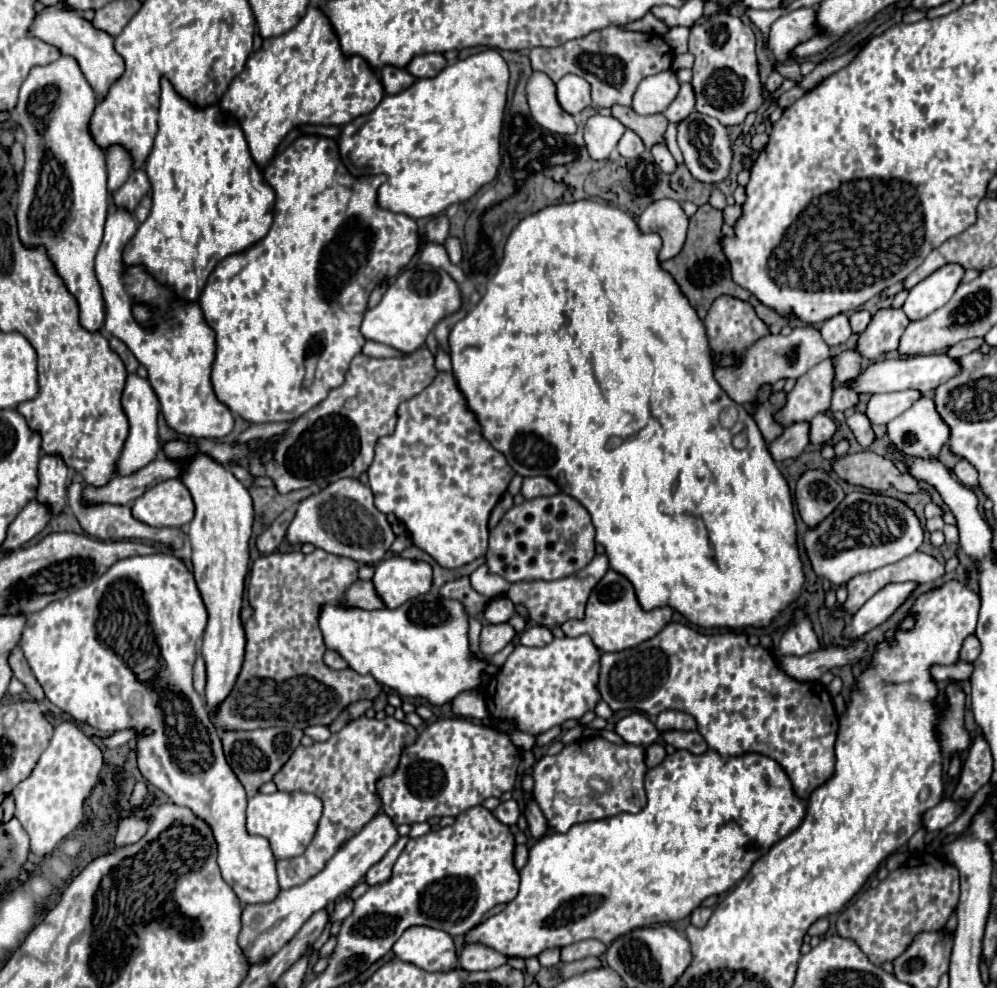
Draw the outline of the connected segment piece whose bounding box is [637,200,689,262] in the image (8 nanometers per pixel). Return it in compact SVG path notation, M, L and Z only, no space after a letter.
M657 200L637 220L643 232L657 232L663 238L659 260L665 262L677 256L685 244L689 218L677 200Z

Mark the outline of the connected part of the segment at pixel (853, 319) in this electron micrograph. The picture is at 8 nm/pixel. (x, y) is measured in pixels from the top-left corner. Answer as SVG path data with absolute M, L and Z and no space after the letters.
M857 310L857 312L853 312L853 314L849 316L851 330L853 330L855 334L861 334L861 332L867 328L869 320L871 320L871 314L869 314L867 310Z

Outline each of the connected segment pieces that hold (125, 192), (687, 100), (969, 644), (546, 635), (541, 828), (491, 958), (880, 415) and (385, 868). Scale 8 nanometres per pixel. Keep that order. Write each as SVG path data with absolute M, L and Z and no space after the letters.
M137 168L131 172L129 180L113 194L113 202L117 206L133 212L135 206L139 204L139 200L149 192L149 188L151 188L151 182L149 182L145 168Z
M681 84L681 90L677 94L677 98L669 104L669 108L663 112L667 116L669 122L677 124L681 122L685 116L689 116L695 108L695 92L691 88L691 84Z
M971 634L971 636L967 636L967 640L963 642L963 648L961 648L961 652L959 652L959 660L963 660L963 662L975 662L977 656L979 656L979 652L981 652L979 640L977 640L975 634Z
M531 624L523 634L521 634L521 644L525 646L545 646L553 640L553 634L549 628Z
M533 798L525 804L525 818L527 818L529 832L531 832L533 838L541 838L541 836L545 836L545 832L547 832L547 820L545 820L541 808L535 804Z
M469 944L465 946L463 954L461 954L461 968L467 972L485 972L485 970L493 970L499 968L507 962L507 956L485 948L481 944Z
M903 390L903 392L885 392L885 394L873 394L867 404L867 416L873 424L887 424L895 416L903 414L915 400L919 400L921 394L917 390Z
M409 836L399 838L399 840L389 848L389 852L387 852L375 866L369 868L369 872L365 874L365 882L367 882L369 886L373 886L373 884L381 884L381 882L385 882L385 880L391 876L391 868L393 868L393 864L395 864L395 860L399 858L401 850L405 848L407 840L409 840Z

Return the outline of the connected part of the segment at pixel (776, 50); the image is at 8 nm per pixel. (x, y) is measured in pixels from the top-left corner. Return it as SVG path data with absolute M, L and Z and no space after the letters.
M797 8L773 22L769 32L769 48L779 62L791 60L791 50L821 32L815 8Z

